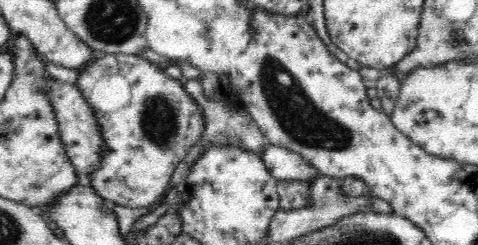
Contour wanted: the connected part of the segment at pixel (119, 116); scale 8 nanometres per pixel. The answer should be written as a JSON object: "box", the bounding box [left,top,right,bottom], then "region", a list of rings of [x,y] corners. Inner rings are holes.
{"box":[76,54,205,208],"region":[[[106,54],[103,58],[94,59],[84,68],[77,79],[76,85],[93,86],[93,78],[101,80],[110,73],[124,76],[131,86],[131,98],[127,106],[113,113],[98,116],[98,125],[104,140],[102,159],[98,167],[90,174],[91,187],[111,205],[143,208],[153,204],[166,190],[177,164],[202,137],[205,121],[199,103],[193,99],[184,84],[177,78],[165,73],[165,68],[139,55]]]}

